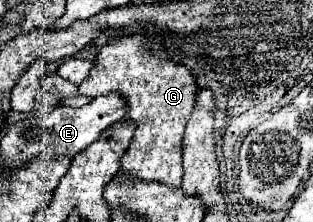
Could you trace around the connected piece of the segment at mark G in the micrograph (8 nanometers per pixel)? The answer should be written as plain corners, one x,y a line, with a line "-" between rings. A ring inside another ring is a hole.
146,34
120,36
110,40
98,54
88,80
78,86
82,96
102,96
110,92
120,92
126,102
126,120
134,122
134,136
130,150
126,150
120,176
136,178
142,182
160,182
172,188
182,184
182,134
190,119
198,86
188,68
172,62
170,58
160,58
148,54

